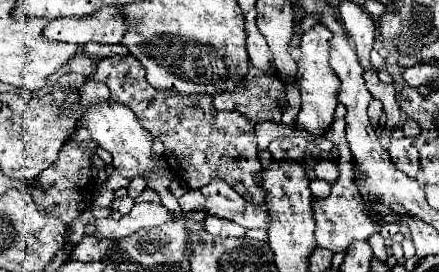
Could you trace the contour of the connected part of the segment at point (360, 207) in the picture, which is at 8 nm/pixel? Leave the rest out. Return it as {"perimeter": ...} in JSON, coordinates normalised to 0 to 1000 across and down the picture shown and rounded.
{"perimeter":[[[784,438],[761,445],[761,460],[752,467],[752,489],[743,489],[743,511],[752,511],[779,570],[779,585],[770,599],[774,651],[770,651],[765,680],[756,688],[756,710],[743,732],[715,739],[715,813],[720,813],[715,871],[720,871],[720,915],[752,915],[761,930],[779,930],[797,901],[802,879],[838,879],[852,849],[861,849],[870,827],[870,805],[861,783],[861,746],[847,754],[852,790],[843,790],[834,768],[834,746],[820,732],[815,688],[806,680],[806,658],[802,658],[806,614],[802,614],[802,570],[788,533],[788,504],[784,504]]]}

